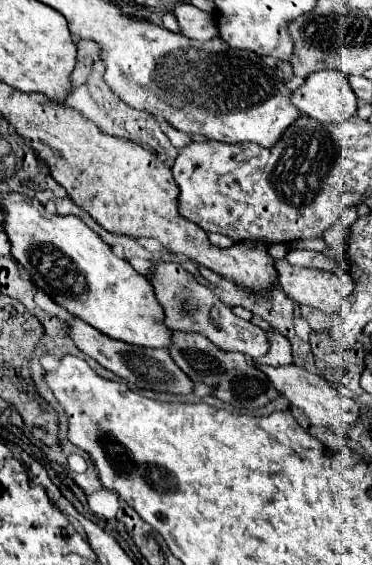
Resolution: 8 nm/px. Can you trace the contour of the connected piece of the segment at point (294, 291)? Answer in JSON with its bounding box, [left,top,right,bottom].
[275,259,353,313]

